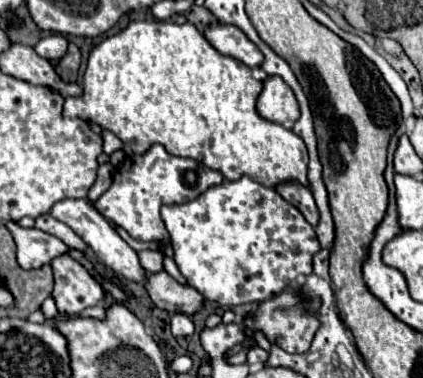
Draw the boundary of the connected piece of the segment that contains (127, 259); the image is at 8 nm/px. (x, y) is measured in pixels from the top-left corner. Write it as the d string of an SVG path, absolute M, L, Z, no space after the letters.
M87 199L59 201L57 205L53 205L51 215L53 215L55 219L59 219L61 223L69 225L69 227L71 227L71 229L73 229L73 231L95 251L97 259L99 259L105 267L109 267L111 271L115 271L117 275L121 275L121 277L125 277L125 279L129 279L129 281L145 283L147 273L145 273L145 269L141 267L137 253L115 233L115 229L109 225L109 221L107 221L93 205L89 205Z

